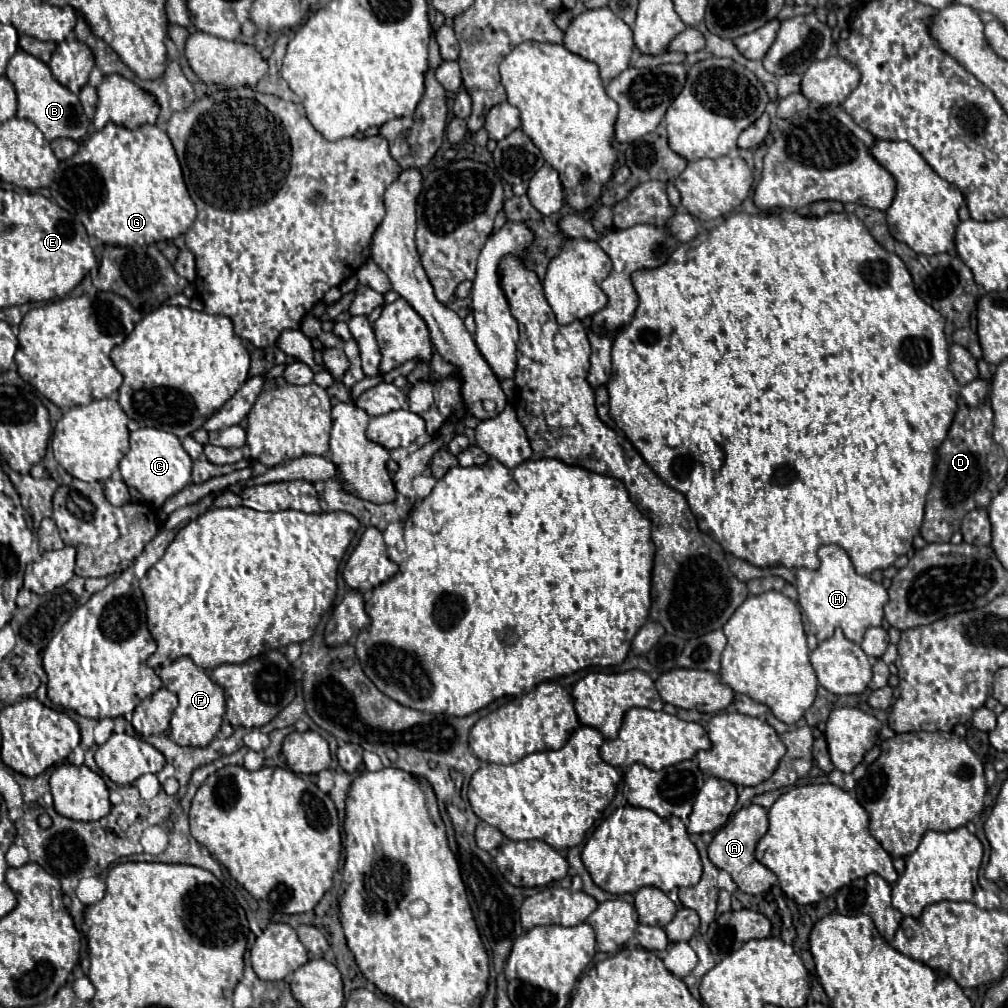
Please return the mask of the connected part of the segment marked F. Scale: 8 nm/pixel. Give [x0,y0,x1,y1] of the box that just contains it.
[159,657,225,747]

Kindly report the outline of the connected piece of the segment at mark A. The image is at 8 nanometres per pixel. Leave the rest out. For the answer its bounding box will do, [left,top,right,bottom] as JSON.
[709,805,777,895]

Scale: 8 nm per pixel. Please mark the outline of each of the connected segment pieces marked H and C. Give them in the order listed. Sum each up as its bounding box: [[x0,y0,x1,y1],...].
[[795,545,887,643],[119,427,193,507]]

